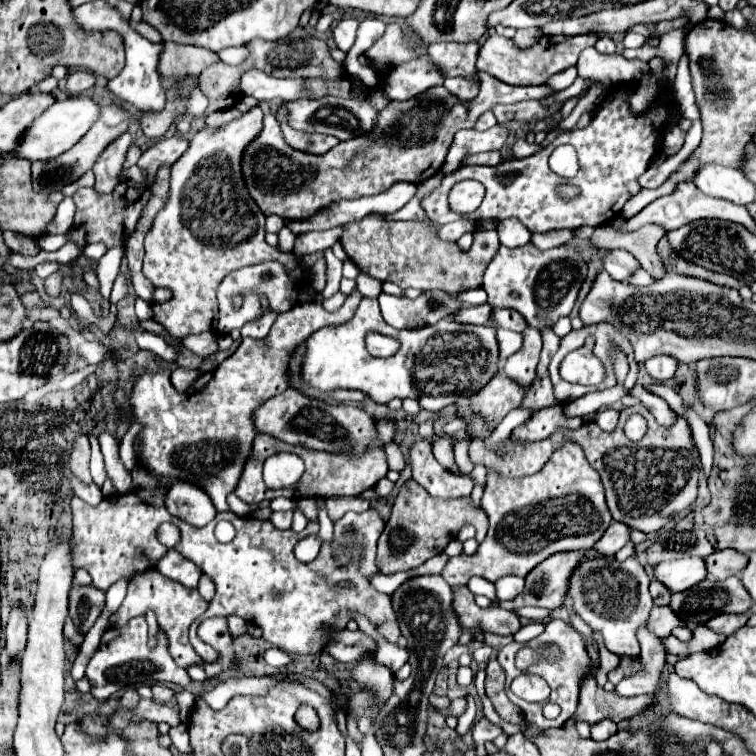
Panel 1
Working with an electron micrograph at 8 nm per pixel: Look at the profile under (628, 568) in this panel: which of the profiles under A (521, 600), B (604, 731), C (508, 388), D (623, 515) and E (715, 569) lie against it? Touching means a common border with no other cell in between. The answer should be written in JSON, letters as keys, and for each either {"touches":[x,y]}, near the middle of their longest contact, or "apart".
{"A":{"touches":[572,575]},"B":"apart","C":"apart","D":"apart","E":"apart"}

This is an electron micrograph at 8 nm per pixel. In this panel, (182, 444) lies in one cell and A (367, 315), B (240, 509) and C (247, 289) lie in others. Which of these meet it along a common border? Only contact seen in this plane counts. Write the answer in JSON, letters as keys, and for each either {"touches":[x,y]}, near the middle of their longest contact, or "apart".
{"A":{"touches":[337,325]},"B":{"touches":[227,498]},"C":{"touches":[289,310]}}

